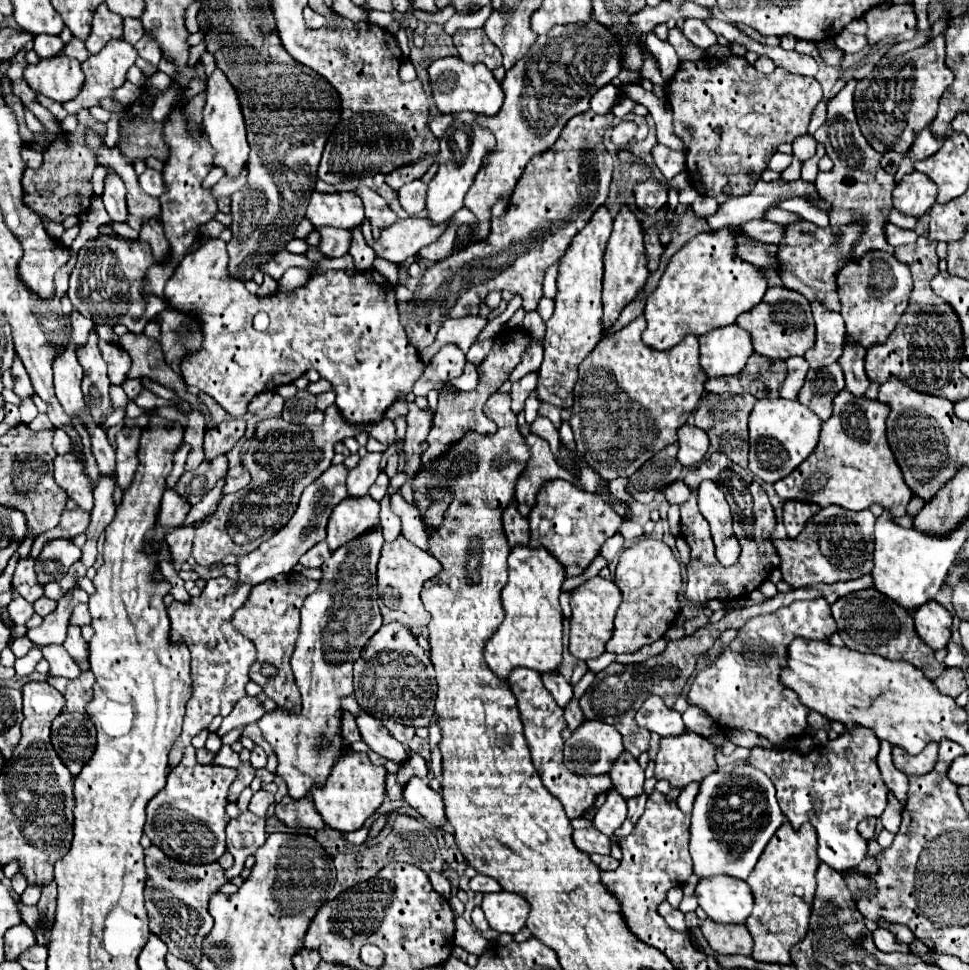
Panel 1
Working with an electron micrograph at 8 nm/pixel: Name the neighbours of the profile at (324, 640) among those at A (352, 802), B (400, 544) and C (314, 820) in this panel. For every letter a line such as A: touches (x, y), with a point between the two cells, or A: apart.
A: touches (329, 771)
B: touches (377, 585)
C: touches (296, 798)

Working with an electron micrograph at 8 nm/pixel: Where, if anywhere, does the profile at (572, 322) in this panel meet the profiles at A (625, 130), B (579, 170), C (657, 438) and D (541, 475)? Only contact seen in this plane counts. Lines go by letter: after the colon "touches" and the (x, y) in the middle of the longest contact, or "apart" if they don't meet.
A: apart
B: touches (577, 230)
C: touches (577, 371)
D: apart

